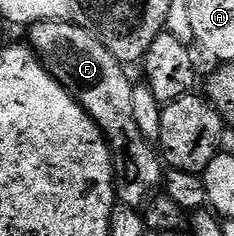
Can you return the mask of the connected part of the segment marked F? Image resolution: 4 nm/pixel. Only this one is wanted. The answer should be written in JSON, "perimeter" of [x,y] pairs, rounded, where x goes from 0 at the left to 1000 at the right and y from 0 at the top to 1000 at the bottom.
{"perimeter":[[[167,85],[115,123],[115,182],[171,242],[192,288],[274,360],[325,428],[402,500],[462,589],[479,644],[479,720],[496,733],[496,839],[509,860],[594,886],[688,792],[705,758],[692,665],[671,614],[607,585],[573,517],[568,343],[547,343],[534,275],[419,178],[363,119],[291,85]]]}

